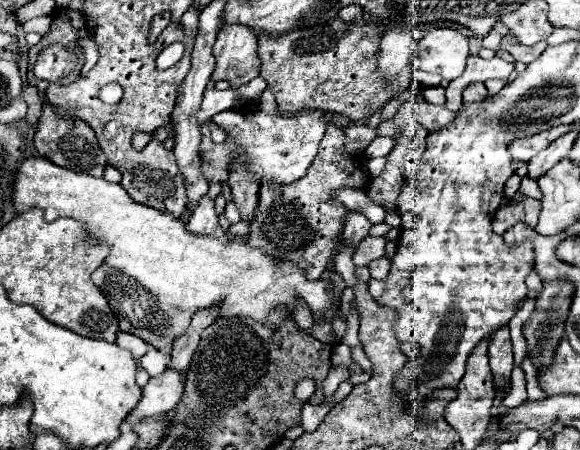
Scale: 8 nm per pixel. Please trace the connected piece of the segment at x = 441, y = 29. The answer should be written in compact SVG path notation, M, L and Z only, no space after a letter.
M431 26L427 30L427 36L417 44L417 60L419 60L419 70L427 70L427 72L435 72L441 74L445 80L455 80L463 74L465 70L465 60L469 56L469 40L471 34L465 26Z

